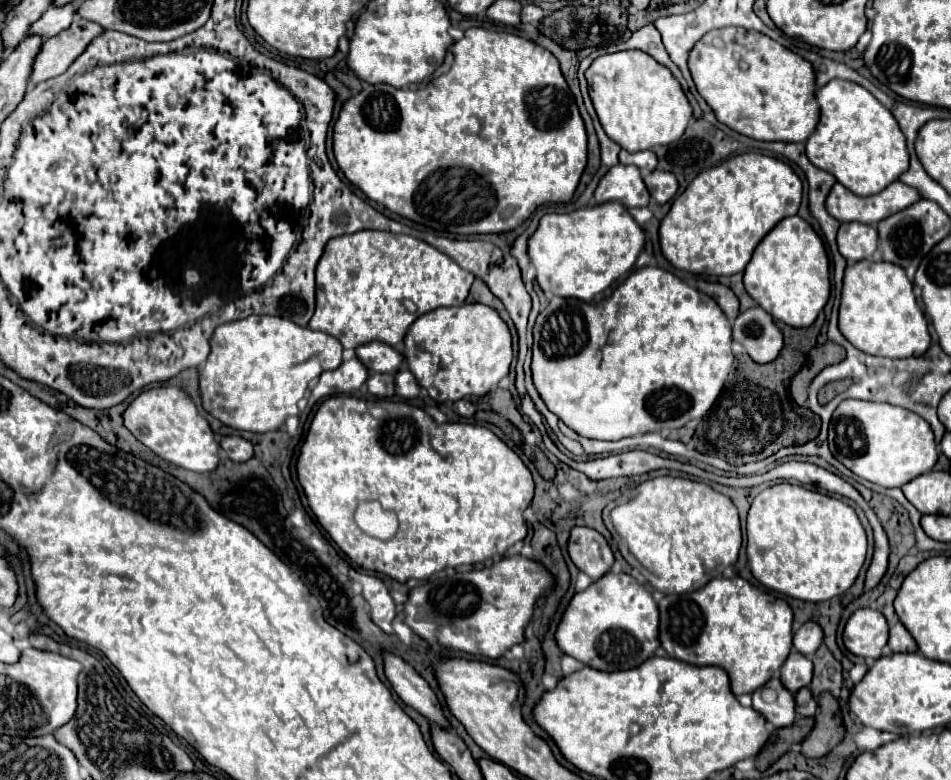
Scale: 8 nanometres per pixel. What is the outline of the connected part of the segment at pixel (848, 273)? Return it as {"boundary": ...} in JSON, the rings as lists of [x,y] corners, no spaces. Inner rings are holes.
{"boundary":[[[857,261],[845,267],[839,331],[863,353],[889,359],[921,355],[929,347],[927,319],[917,307],[911,281],[901,267],[885,261]]]}

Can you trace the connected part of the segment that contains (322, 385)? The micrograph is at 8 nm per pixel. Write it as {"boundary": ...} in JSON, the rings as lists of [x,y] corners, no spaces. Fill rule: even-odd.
{"boundary":[[[353,357],[349,361],[343,361],[337,369],[321,373],[319,383],[311,391],[309,405],[315,405],[317,401],[321,401],[329,395],[335,395],[335,393],[351,393],[351,391],[359,389],[367,381],[367,377],[369,377],[369,373],[359,359]]]}

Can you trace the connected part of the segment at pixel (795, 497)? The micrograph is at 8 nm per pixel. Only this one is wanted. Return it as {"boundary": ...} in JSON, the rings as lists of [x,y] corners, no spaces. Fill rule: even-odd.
{"boundary":[[[777,483],[763,489],[747,515],[747,561],[753,577],[787,597],[827,601],[845,593],[857,579],[867,553],[867,537],[857,513],[819,491]]]}

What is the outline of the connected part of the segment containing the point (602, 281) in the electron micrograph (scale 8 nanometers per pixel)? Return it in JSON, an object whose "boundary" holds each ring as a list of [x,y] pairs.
{"boundary":[[[601,203],[595,207],[581,207],[565,215],[543,215],[539,227],[529,237],[527,253],[537,271],[535,279],[545,293],[591,301],[617,277],[633,269],[643,243],[643,229],[621,203]]]}

